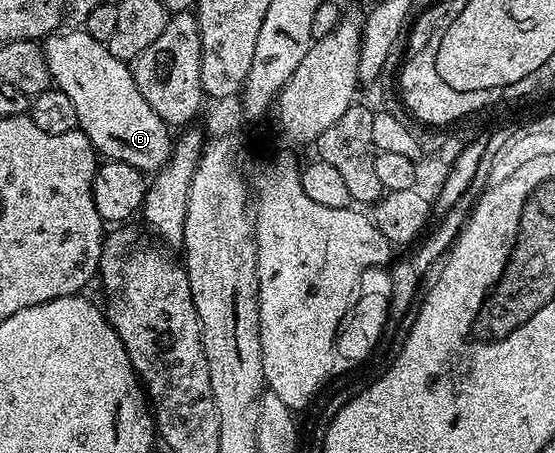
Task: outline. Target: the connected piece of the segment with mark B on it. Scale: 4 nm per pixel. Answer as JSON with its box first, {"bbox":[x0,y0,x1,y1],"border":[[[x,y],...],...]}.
{"bbox":[41,29,172,173],"border":[[[66,29],[46,36],[41,44],[53,86],[68,93],[76,105],[78,127],[107,160],[124,161],[143,173],[157,173],[172,154],[172,131],[136,89],[134,72],[123,60],[112,57],[109,46],[90,37],[85,29]]]}

